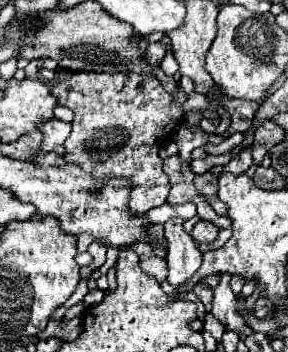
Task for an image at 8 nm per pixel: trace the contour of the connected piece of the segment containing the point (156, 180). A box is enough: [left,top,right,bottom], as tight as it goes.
[53,73,185,213]

